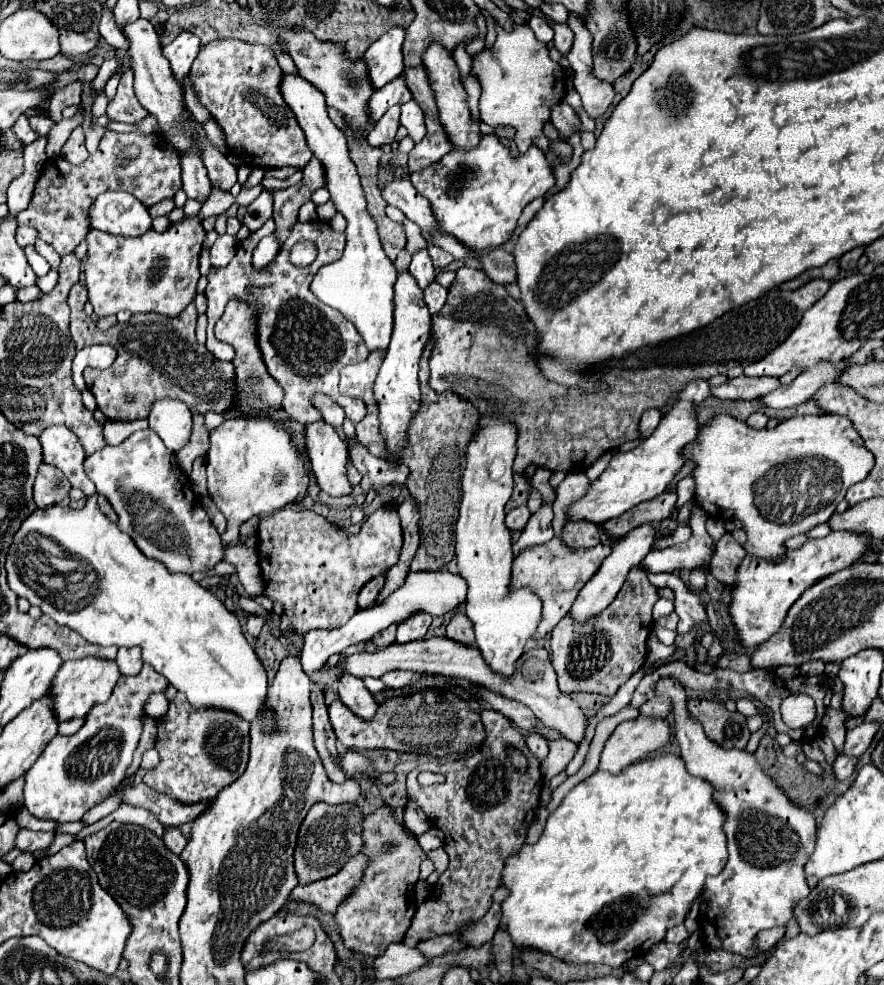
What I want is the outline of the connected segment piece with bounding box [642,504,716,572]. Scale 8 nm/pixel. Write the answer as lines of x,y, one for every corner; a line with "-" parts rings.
692,506
692,514
690,514
690,520
692,520
692,538
684,544
676,544
672,548
664,548
664,550
652,550
646,554
644,562
642,562
642,568
644,570
652,570
652,572
672,572
672,570
692,570
692,568
698,568
702,566
704,562
710,562
716,548
714,548
714,540
712,536
706,532
704,528
704,518
702,518
702,512
696,512
700,510
700,506

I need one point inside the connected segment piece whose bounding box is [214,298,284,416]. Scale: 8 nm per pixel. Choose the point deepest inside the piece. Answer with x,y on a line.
257,393

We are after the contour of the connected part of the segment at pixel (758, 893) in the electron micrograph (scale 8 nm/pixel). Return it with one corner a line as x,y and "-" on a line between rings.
660,678
652,690
656,696
668,696
672,700
672,730
686,768
692,776
700,776
714,786
716,802
726,812
724,832
728,836
730,858
726,868
704,884
702,896
708,900
708,912
704,916
706,928
702,928
708,938
704,942
710,948
756,956
758,952
754,952
752,944
756,934
766,928
784,926
792,918
792,904
810,892
804,864
814,852
814,816
784,798
750,752
724,750
712,742
702,724
688,712
686,690
676,678

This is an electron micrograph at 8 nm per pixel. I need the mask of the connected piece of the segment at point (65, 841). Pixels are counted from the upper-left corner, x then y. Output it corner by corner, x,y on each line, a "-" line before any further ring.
58,832
58,834
56,834
56,838
54,838
54,842
52,842
52,846
50,846
50,850
48,850
48,852
44,852
44,854
54,854
54,852
58,852
60,848
64,848
64,846
72,844
74,840
76,840
76,836
74,836
74,834

